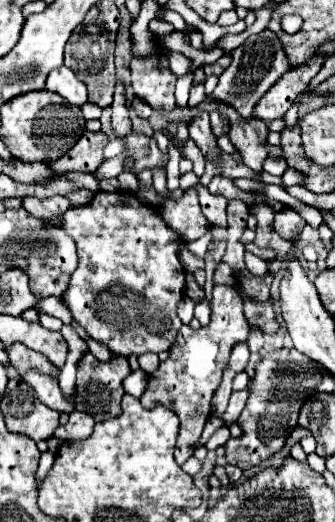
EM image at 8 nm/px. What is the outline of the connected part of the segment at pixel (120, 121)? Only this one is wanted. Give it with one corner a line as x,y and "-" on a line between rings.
118,81
116,91
114,91
114,103
112,103
112,129
116,133
116,137
126,139
126,135
130,135
132,127
130,127
130,119
128,119
128,107
126,107
126,97
124,97
124,87

